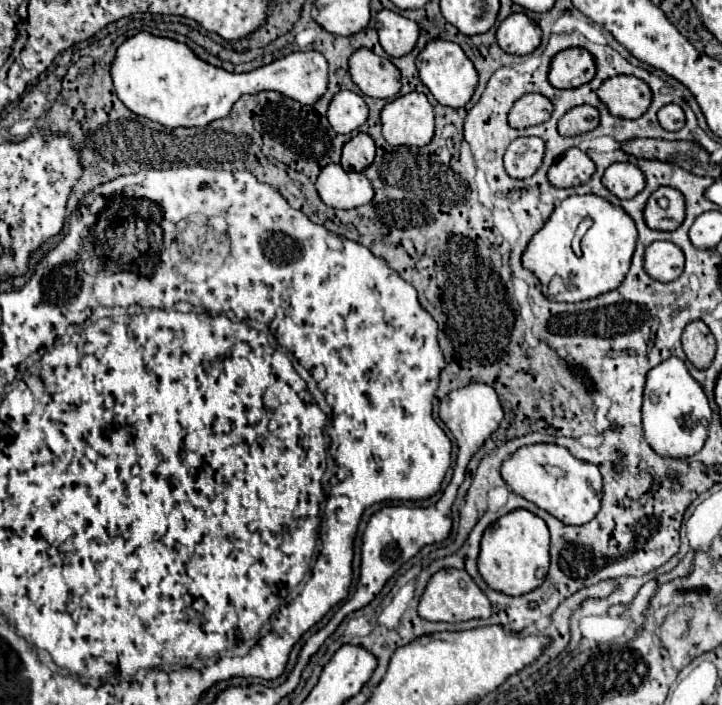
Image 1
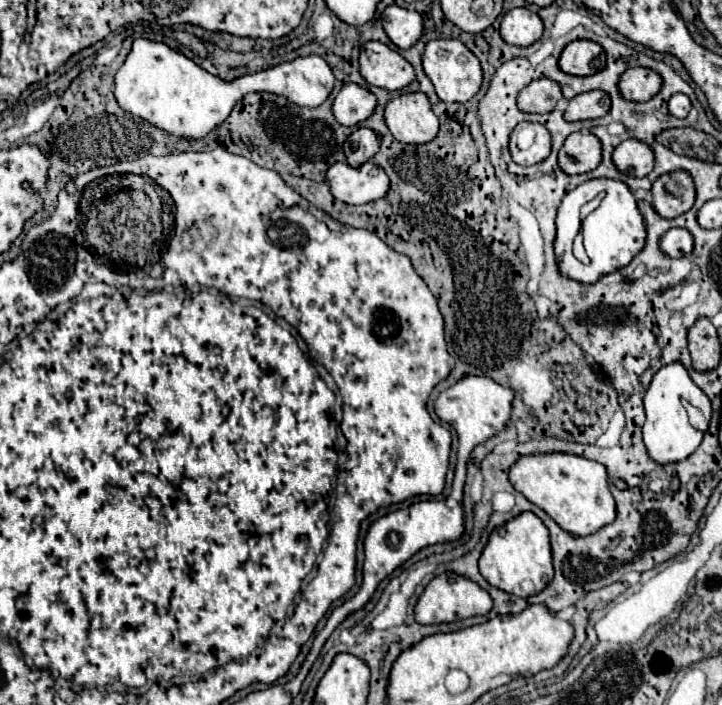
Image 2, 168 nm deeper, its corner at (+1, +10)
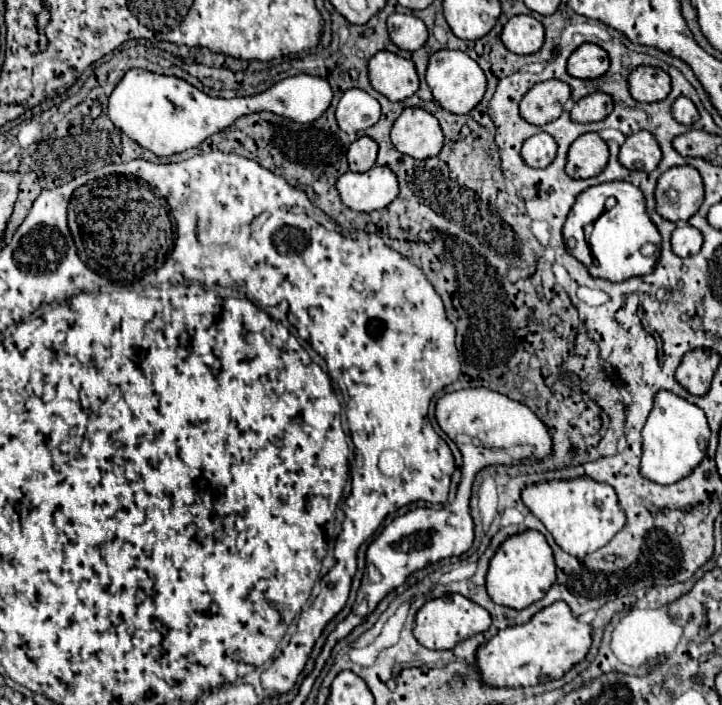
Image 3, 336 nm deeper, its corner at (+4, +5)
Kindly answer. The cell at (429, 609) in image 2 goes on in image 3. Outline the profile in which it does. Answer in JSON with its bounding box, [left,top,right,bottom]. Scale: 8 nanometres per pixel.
[414,595,492,649]

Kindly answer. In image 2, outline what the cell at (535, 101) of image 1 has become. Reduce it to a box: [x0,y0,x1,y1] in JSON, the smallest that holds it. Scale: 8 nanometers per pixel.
[517,78,561,114]

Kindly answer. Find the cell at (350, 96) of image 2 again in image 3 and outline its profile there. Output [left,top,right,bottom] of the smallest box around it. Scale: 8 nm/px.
[336,89,380,133]

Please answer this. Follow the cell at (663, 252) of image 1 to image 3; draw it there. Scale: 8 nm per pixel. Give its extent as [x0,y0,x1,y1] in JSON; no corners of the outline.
[672,225,704,257]

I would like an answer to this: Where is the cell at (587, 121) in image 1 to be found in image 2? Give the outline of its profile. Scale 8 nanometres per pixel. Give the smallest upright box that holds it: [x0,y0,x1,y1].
[563,90,611,122]

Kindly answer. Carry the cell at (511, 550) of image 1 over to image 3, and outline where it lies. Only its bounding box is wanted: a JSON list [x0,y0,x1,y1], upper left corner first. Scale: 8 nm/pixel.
[486,531,556,611]

